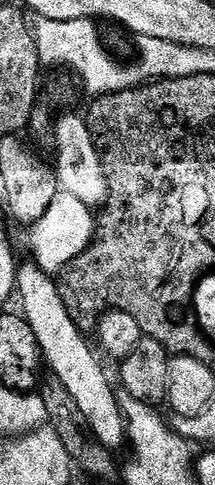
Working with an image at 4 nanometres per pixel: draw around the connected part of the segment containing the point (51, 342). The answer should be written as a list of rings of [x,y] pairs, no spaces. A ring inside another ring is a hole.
[[[34,262],[21,263],[16,273],[16,292],[18,300],[20,296],[20,304],[22,315],[27,320],[30,330],[34,330],[34,338],[38,338],[38,346],[40,354],[47,371],[58,378],[58,382],[62,382],[62,386],[66,390],[70,390],[70,395],[74,397],[74,402],[78,402],[79,408],[82,409],[82,415],[86,418],[88,429],[98,438],[98,442],[102,442],[102,446],[119,450],[126,444],[126,425],[124,416],[120,412],[119,404],[116,401],[116,388],[108,381],[108,376],[104,373],[105,361],[98,355],[97,349],[88,345],[86,337],[80,333],[81,325],[68,313],[66,306],[62,302],[62,294],[60,293],[59,283],[49,273],[43,272],[41,268]]]

